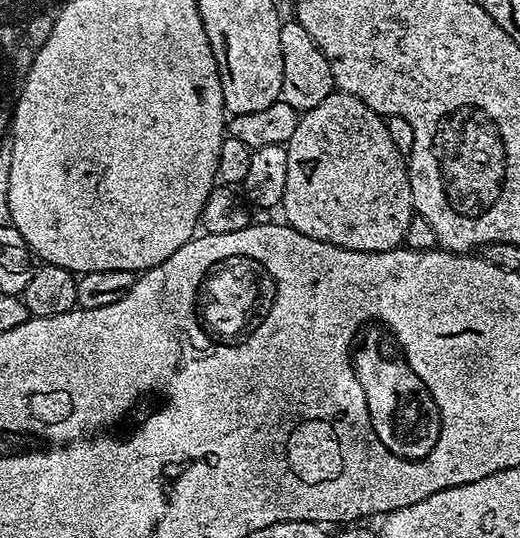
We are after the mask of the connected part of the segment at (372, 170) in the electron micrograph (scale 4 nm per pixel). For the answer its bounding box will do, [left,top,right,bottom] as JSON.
[282,89,414,253]

